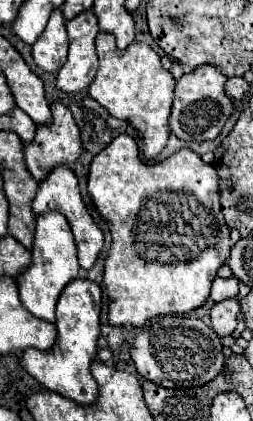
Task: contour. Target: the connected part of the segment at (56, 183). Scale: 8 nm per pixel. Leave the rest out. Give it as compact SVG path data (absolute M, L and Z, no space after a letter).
M59 165L57 169L53 169L53 173L49 173L49 177L45 177L45 181L39 183L31 207L33 207L33 213L37 213L37 215L51 209L51 211L59 211L67 217L67 221L71 225L71 231L75 235L75 245L77 245L77 251L79 251L79 265L83 269L91 269L99 251L101 251L101 247L103 247L103 231L95 225L95 221L91 219L91 215L87 213L87 209L83 205L75 173L65 165Z

